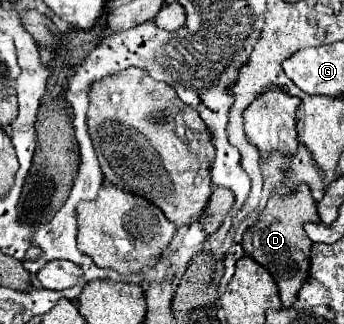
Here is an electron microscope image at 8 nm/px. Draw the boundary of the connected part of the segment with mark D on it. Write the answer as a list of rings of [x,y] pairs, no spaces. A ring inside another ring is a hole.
[[[301,183],[291,195],[277,195],[273,193],[267,201],[267,207],[261,211],[259,219],[245,231],[243,235],[243,249],[249,257],[261,263],[279,285],[279,295],[283,307],[291,307],[297,291],[305,283],[309,275],[309,255],[311,255],[311,239],[305,235],[305,223],[319,223],[317,205],[311,197],[311,191],[305,183]]]

